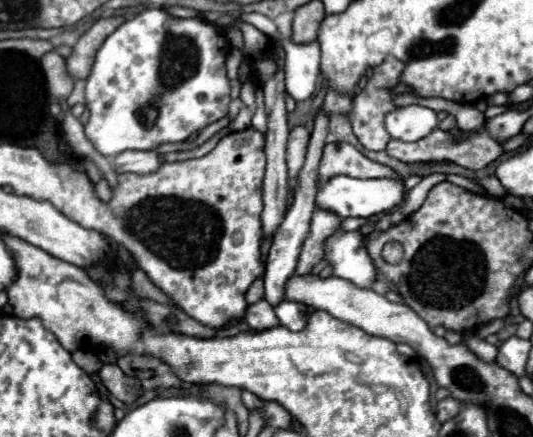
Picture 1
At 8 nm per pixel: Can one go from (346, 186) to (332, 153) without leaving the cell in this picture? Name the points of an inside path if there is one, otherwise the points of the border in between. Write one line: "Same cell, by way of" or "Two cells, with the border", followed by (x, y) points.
Two cells, with the border (318, 181), (328, 182), (329, 180), (331, 180), (331, 178), (342, 175), (362, 179), (400, 177)

